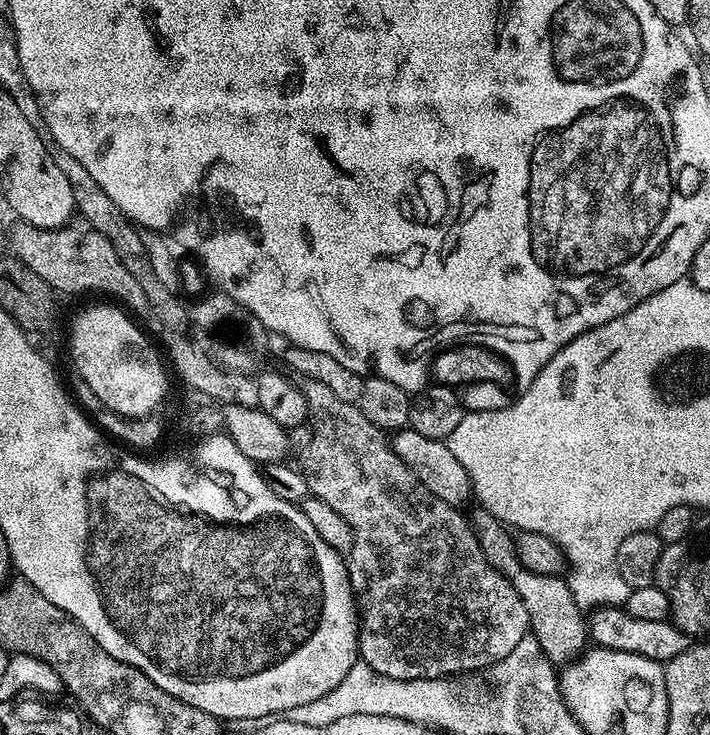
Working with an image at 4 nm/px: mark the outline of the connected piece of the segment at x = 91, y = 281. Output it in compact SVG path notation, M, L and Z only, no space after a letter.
M73 218L63 228L39 228L16 222L8 240L12 243L11 255L30 266L30 270L34 270L34 274L57 294L65 292L68 296L80 296L83 292L105 292L113 296L108 298L133 313L144 312L149 307L138 279L126 270L106 237L84 219Z

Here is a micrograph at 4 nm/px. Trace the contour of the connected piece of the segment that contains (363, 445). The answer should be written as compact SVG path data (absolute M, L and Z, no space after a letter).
M314 378L301 379L299 386L308 407L306 422L312 428L310 446L306 446L302 450L301 456L304 457L301 458L300 464L298 463L299 471L304 474L304 481L309 493L322 498L322 502L326 502L326 506L338 510L338 514L342 514L342 518L346 518L346 522L354 534L354 546L347 557L346 567L348 580L352 584L352 594L356 598L360 621L359 659L376 670L378 674L385 675L387 678L438 679L440 677L459 677L461 674L476 674L480 672L479 668L487 670L506 658L510 654L510 650L514 646L518 646L524 636L529 635L526 606L522 606L522 598L518 598L518 590L514 590L511 582L498 570L494 570L494 566L490 566L490 562L486 562L486 554L482 554L482 546L478 542L475 530L472 529L469 517L461 509L450 506L446 502L442 502L442 498L430 494L430 490L426 490L426 486L422 486L422 482L418 482L418 478L414 478L414 474L406 466L406 462L402 462L402 458L392 449L391 439L386 435L385 429L374 426L374 422L370 422L370 418L366 418L366 414L362 414L359 404L342 402L342 398L337 398L323 382L314 382Z

